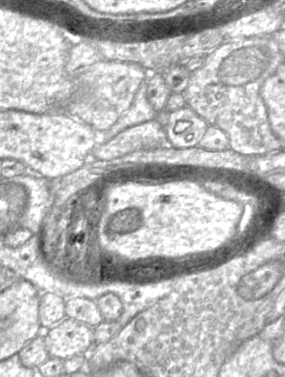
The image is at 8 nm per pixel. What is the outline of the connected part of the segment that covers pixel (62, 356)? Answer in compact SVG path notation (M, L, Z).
M68 317L43 331L49 356L62 361L78 354L88 354L95 345L94 328Z

